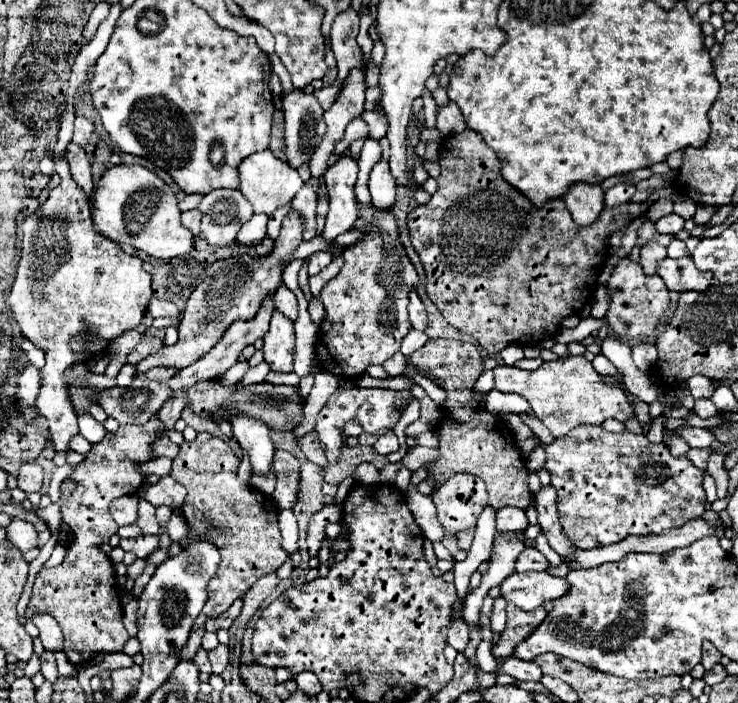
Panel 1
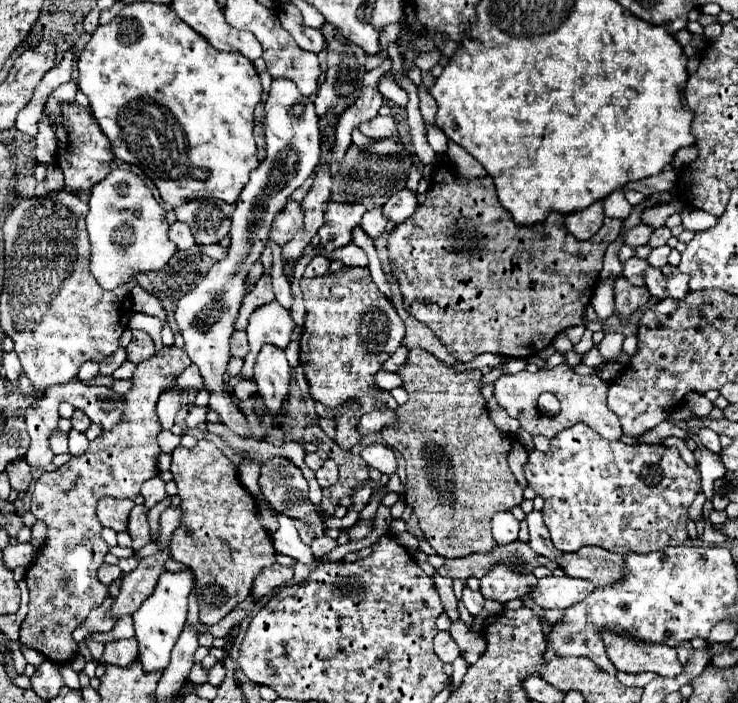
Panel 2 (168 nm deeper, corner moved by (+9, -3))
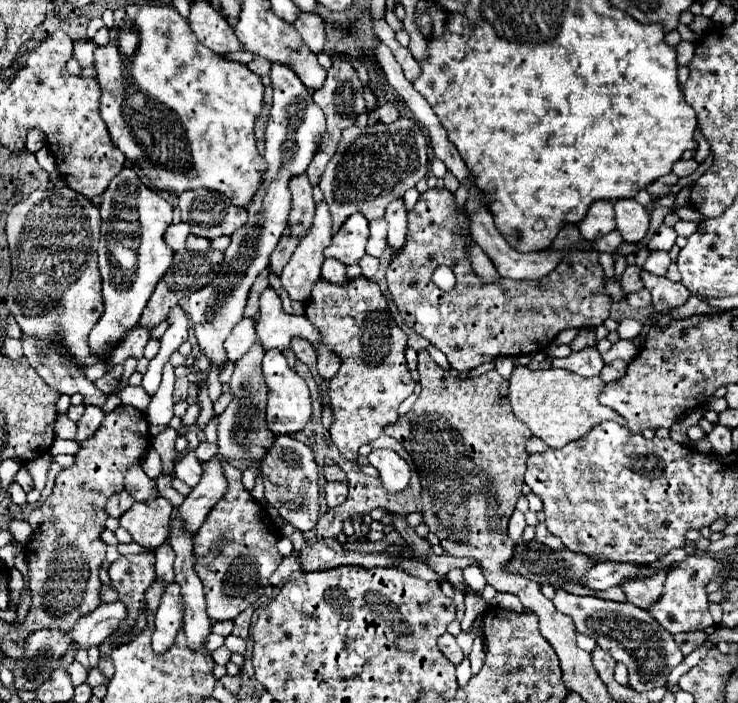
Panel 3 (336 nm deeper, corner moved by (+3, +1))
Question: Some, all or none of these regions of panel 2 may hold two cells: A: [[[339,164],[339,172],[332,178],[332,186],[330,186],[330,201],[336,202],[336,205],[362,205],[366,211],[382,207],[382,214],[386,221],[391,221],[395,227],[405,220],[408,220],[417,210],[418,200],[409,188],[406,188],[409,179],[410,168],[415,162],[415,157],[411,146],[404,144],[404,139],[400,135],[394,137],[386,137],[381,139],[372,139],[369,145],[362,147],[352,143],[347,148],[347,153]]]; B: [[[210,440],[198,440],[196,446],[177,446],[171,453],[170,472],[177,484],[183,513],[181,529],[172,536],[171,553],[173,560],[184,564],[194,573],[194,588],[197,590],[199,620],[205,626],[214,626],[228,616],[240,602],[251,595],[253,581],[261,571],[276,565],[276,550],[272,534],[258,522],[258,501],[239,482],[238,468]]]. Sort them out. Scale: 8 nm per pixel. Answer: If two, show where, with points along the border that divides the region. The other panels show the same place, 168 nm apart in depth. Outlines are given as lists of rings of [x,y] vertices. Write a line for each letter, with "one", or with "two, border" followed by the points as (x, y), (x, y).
A: two, border (405, 188), (394, 193), (381, 206)
B: one

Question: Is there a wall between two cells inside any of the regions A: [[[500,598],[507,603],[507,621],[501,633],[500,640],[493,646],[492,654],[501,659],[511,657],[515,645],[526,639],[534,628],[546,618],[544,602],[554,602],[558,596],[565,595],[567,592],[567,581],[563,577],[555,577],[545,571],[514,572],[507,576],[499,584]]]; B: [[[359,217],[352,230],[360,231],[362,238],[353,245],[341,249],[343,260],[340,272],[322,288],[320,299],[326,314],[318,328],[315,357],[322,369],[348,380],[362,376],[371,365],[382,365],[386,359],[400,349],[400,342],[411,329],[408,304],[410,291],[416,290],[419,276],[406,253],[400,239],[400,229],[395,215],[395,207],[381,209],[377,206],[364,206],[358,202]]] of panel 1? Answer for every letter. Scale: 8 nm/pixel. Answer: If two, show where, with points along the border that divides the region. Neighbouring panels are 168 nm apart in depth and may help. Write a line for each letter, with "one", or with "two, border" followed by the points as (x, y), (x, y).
A: two, border (508, 605), (515, 605), (524, 610), (542, 606)
B: one

